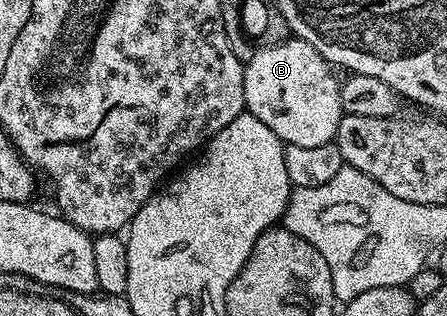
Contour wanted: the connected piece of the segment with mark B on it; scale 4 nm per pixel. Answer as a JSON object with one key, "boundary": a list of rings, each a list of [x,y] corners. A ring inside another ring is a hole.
{"boundary":[[[299,39],[280,41],[277,45],[268,45],[265,49],[257,48],[252,58],[244,66],[244,107],[253,113],[285,146],[320,147],[335,142],[338,123],[342,116],[340,108],[340,81],[335,77],[333,66],[310,43]]]}

